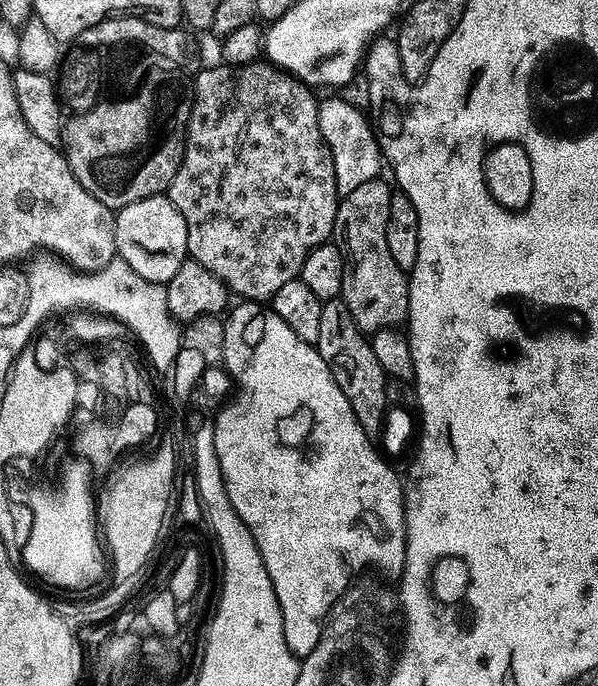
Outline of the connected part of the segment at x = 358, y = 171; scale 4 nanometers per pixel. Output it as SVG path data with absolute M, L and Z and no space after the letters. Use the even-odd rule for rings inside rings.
M332 96L329 100L319 101L318 126L322 130L322 138L334 158L334 174L336 190L341 197L350 194L350 190L364 185L365 182L377 179L381 175L382 153L377 133L372 133L373 125L369 117L364 116L348 100L340 96Z

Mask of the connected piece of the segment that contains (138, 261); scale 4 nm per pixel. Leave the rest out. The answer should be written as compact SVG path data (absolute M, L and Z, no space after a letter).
M167 195L142 198L116 212L116 250L119 259L125 260L134 274L142 274L142 278L155 284L167 285L168 280L178 274L178 266L189 259L186 222Z

